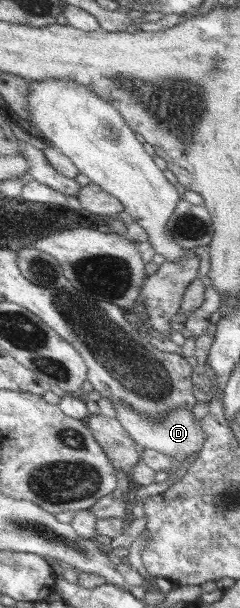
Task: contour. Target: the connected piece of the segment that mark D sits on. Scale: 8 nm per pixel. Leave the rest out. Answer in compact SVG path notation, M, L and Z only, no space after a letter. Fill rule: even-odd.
M111 401L111 404L112 408L116 411L116 421L124 427L126 433L131 435L132 440L140 449L154 449L156 453L162 453L162 455L166 455L166 457L172 459L172 470L168 472L169 478L167 481L158 484L152 483L147 487L135 487L136 497L134 505L136 505L136 503L140 503L140 501L143 500L145 501L148 497L163 493L172 485L170 479L176 474L184 461L186 461L189 456L193 454L198 455L200 453L200 449L204 447L204 441L206 441L206 434L204 434L204 430L202 430L202 420L194 419L192 411L184 408L176 408L176 410L168 412L162 420L152 422L152 420L144 418L142 414L138 414L136 410L132 410L130 406L126 406L126 403L123 403L123 401Z

